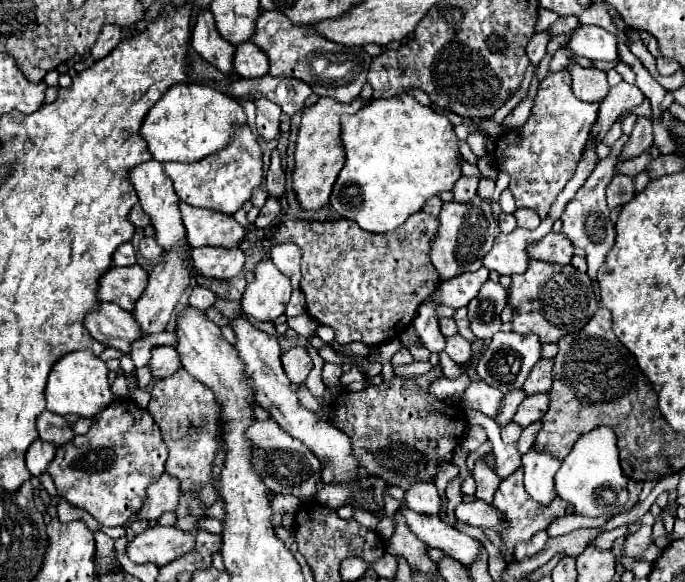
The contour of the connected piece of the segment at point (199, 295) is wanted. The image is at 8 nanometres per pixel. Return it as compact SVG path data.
M196 284L190 292L190 298L188 298L188 304L194 306L194 308L200 308L200 310L208 310L216 300L216 294L208 288L208 286L202 286L202 284Z

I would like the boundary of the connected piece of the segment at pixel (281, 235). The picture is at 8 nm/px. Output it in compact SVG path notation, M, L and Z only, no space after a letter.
M414 212L404 222L404 226L382 234L366 232L356 222L344 218L332 222L286 220L270 236L270 248L276 244L292 242L302 250L300 290L306 296L306 310L314 320L330 326L336 332L334 340L338 344L364 342L370 346L378 346L408 330L418 306L436 288L436 282L440 280L436 268L432 266L432 262L428 262L428 242L432 240L436 226L436 218L426 212Z

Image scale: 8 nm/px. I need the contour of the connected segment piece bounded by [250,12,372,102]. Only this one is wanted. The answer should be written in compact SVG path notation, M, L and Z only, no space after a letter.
M262 12L256 22L254 36L250 38L270 62L270 76L290 76L312 86L318 96L334 98L338 102L352 102L364 82L372 62L370 54L362 46L340 46L318 36L312 26L294 26L280 12Z

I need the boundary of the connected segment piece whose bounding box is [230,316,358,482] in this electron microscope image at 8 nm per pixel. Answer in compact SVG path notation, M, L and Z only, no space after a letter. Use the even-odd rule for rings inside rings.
M234 316L230 326L232 326L234 334L236 334L234 350L238 352L240 360L246 366L246 382L252 388L254 402L258 402L266 412L270 412L272 418L280 424L280 428L284 428L288 434L292 434L294 438L304 442L318 458L326 458L328 464L322 470L322 482L348 482L348 480L356 480L358 462L356 462L356 458L352 454L350 438L344 432L336 430L330 422L316 420L314 412L298 406L296 392L290 390L290 380L284 374L284 370L282 370L280 344L278 344L276 336L266 334L266 332L254 328L244 316Z

